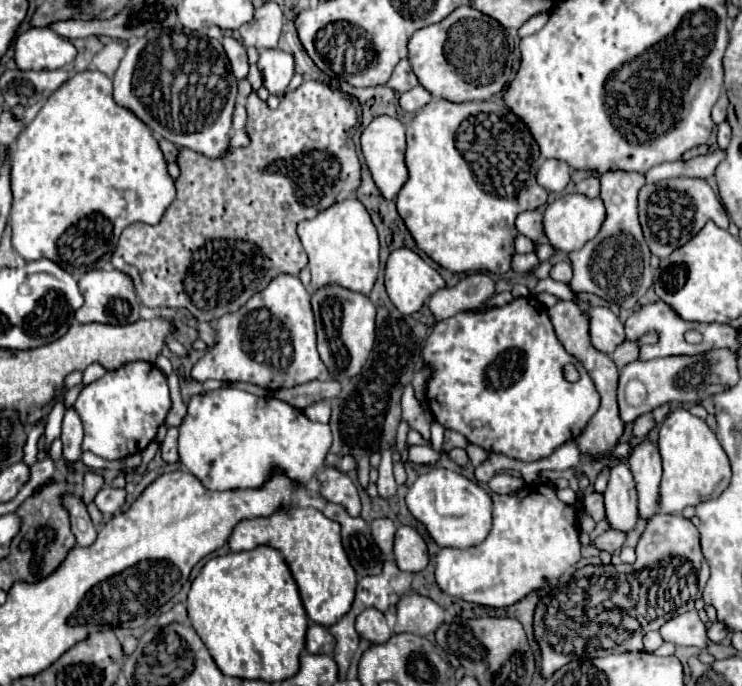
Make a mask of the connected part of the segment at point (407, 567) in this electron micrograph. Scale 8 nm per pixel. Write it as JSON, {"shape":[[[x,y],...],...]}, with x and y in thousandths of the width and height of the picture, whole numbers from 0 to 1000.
{"shape":[[[536,768],[531,786],[531,812],[534,824],[542,832],[561,835],[577,824],[577,800],[571,786],[555,768]]]}

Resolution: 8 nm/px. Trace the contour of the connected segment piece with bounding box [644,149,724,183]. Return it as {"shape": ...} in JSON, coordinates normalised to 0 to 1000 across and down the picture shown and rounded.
{"shape":[[[965,217],[957,226],[943,226],[930,235],[908,235],[908,238],[892,238],[879,243],[868,258],[871,267],[887,267],[892,261],[906,258],[935,258],[935,261],[954,261],[962,255],[962,246],[976,232],[976,220]]]}

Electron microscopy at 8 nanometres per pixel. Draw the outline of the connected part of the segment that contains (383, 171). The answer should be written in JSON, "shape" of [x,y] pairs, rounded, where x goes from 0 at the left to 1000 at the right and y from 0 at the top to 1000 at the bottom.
{"shape":[[[512,168],[488,191],[488,200],[485,200],[488,226],[493,232],[493,241],[501,252],[504,267],[509,270],[509,276],[515,278],[520,290],[534,290],[539,273],[547,267],[547,258],[550,258],[550,249],[544,241],[544,217],[547,217],[544,191],[547,188],[539,179],[539,173],[526,171],[526,168]]]}

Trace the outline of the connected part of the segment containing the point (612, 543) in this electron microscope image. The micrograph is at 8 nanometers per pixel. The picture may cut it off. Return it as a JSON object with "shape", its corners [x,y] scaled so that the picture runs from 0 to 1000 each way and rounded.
{"shape":[[[819,771],[814,774],[809,783],[803,783],[803,789],[798,792],[806,803],[819,803],[822,809],[830,806],[830,800],[836,800],[844,789],[844,780],[836,777],[836,774],[827,774],[827,771]]]}

